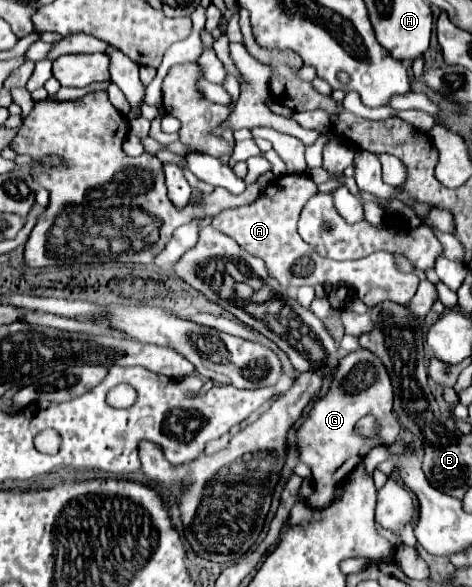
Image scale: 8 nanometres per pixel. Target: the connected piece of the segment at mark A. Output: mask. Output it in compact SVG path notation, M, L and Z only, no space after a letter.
M284 174L272 180L256 202L216 214L212 218L212 226L230 236L248 254L262 258L268 274L276 278L282 286L352 286L354 296L360 296L360 300L368 308L374 308L382 302L410 302L416 294L420 278L416 274L400 272L390 252L374 252L362 260L338 262L322 258L310 244L300 238L300 234L296 232L300 210L316 192L316 184L308 174Z

